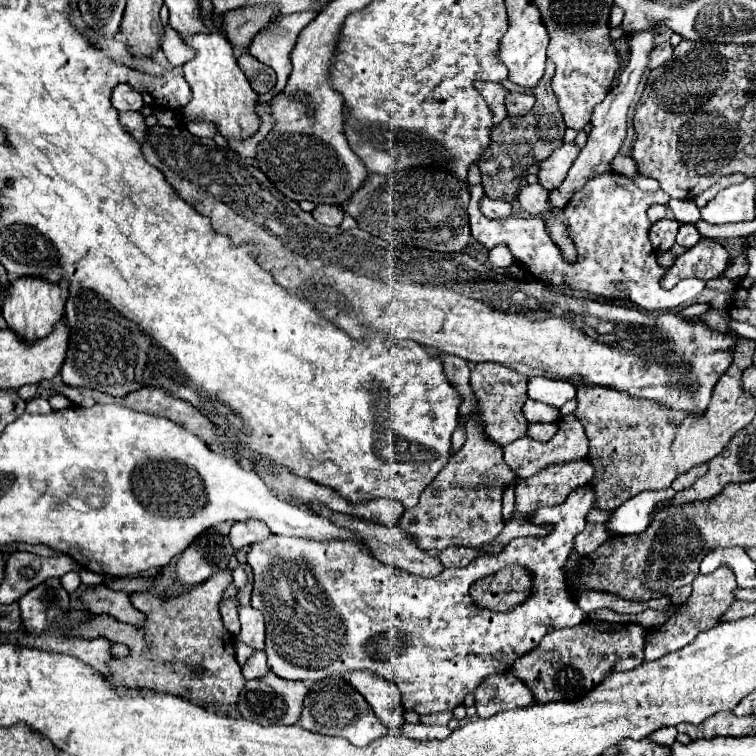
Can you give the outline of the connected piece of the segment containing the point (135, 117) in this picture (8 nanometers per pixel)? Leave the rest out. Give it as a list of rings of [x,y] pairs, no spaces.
[[[120,112],[118,118],[120,118],[120,124],[122,124],[138,142],[142,142],[144,132],[146,132],[146,122],[144,122],[142,114],[140,114],[140,112]]]

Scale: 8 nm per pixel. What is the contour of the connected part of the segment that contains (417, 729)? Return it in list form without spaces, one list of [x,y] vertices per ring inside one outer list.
[[[402,724],[402,736],[412,738],[412,740],[442,740],[450,734],[446,728],[436,728],[436,726],[424,726],[424,724]]]

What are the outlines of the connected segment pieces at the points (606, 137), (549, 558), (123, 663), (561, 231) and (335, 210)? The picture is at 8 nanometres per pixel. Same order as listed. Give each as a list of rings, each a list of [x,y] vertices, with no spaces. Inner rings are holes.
[[[650,26],[648,30],[640,30],[640,32],[634,32],[634,36],[630,38],[630,62],[628,66],[622,70],[620,74],[620,84],[616,88],[612,88],[608,92],[608,96],[594,108],[594,114],[592,114],[592,132],[588,134],[588,142],[586,146],[582,148],[580,156],[576,158],[576,162],[572,164],[566,180],[558,186],[558,190],[552,190],[550,192],[550,200],[554,204],[554,208],[564,208],[568,204],[568,200],[574,196],[574,192],[578,192],[580,188],[584,188],[584,184],[588,180],[592,180],[594,176],[600,176],[604,172],[612,172],[612,160],[614,156],[618,154],[620,146],[624,144],[624,138],[626,138],[626,122],[628,122],[628,110],[632,106],[632,100],[634,100],[634,94],[636,94],[636,88],[640,84],[640,78],[642,78],[642,72],[648,68],[648,56],[654,48],[654,40],[656,36],[660,34],[658,32],[660,28],[658,26]]]
[[[584,484],[574,488],[562,504],[540,507],[532,512],[531,517],[537,515],[538,519],[550,519],[551,524],[556,524],[552,534],[544,538],[516,538],[500,552],[482,550],[468,566],[446,568],[440,572],[440,576],[434,578],[422,578],[396,566],[384,564],[382,560],[374,558],[360,542],[348,540],[344,544],[320,544],[298,536],[270,534],[270,538],[264,542],[252,544],[248,552],[248,564],[254,570],[252,608],[258,608],[266,618],[264,652],[268,656],[268,668],[280,678],[306,682],[318,682],[328,676],[338,676],[346,670],[372,670],[398,686],[404,710],[414,710],[418,714],[454,710],[464,702],[466,694],[474,692],[482,678],[512,668],[518,656],[536,648],[548,626],[570,628],[586,620],[586,614],[572,600],[566,586],[566,562],[574,550],[572,540],[578,532],[584,530],[586,514],[594,508],[594,504],[596,496],[592,486],[588,488],[588,484]],[[326,562],[340,562],[340,580],[326,576]],[[520,562],[532,574],[532,590],[522,604],[508,612],[490,612],[478,606],[472,606],[468,612],[468,598],[470,604],[476,604],[470,596],[470,586],[476,580]]]
[[[224,568],[218,570],[208,582],[180,596],[174,596],[174,600],[160,600],[160,596],[154,596],[150,592],[132,592],[130,602],[134,604],[134,608],[148,616],[142,630],[132,624],[118,622],[112,616],[100,614],[82,624],[78,632],[84,638],[106,636],[110,642],[122,642],[130,648],[130,656],[126,656],[124,660],[110,658],[112,682],[116,682],[118,686],[150,688],[156,692],[178,694],[190,698],[196,704],[212,700],[236,704],[246,680],[234,658],[234,636],[224,628],[218,612],[218,604],[230,582],[232,570]],[[148,644],[152,644],[150,650],[146,648]],[[168,660],[176,660],[176,664],[180,664],[182,668],[176,668],[176,664],[166,666]],[[184,664],[204,664],[204,668],[208,668],[208,676],[192,676],[192,672],[188,672]]]
[[[548,218],[546,220],[546,230],[548,230],[552,242],[560,248],[562,258],[568,264],[574,264],[574,260],[576,260],[576,246],[574,246],[574,242],[572,242],[572,238],[568,234],[566,224],[560,222],[560,220],[556,220],[556,218]]]
[[[318,204],[314,210],[312,210],[312,216],[320,222],[320,224],[326,224],[326,226],[338,226],[344,218],[344,212],[338,208],[338,206],[330,206],[330,204]]]

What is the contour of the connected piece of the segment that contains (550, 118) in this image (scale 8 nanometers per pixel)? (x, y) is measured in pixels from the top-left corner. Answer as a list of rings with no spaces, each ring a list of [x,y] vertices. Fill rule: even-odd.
[[[546,64],[546,72],[544,72],[542,80],[534,88],[536,104],[528,114],[508,116],[506,120],[502,120],[498,126],[492,128],[492,134],[490,134],[492,142],[478,160],[478,166],[482,170],[482,184],[484,184],[486,196],[492,200],[508,200],[510,202],[512,194],[506,194],[506,190],[510,188],[506,184],[514,182],[518,186],[528,176],[528,172],[526,172],[528,166],[544,162],[554,150],[558,150],[564,144],[562,138],[564,138],[566,124],[562,120],[562,114],[560,114],[558,104],[556,104],[556,96],[554,96],[552,86],[550,86],[552,72],[554,72],[552,64]]]

